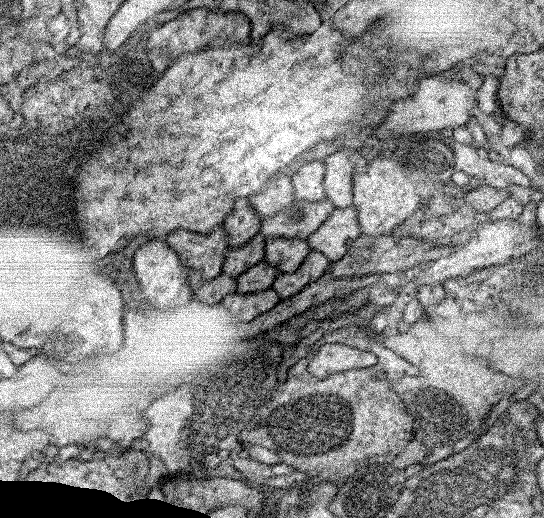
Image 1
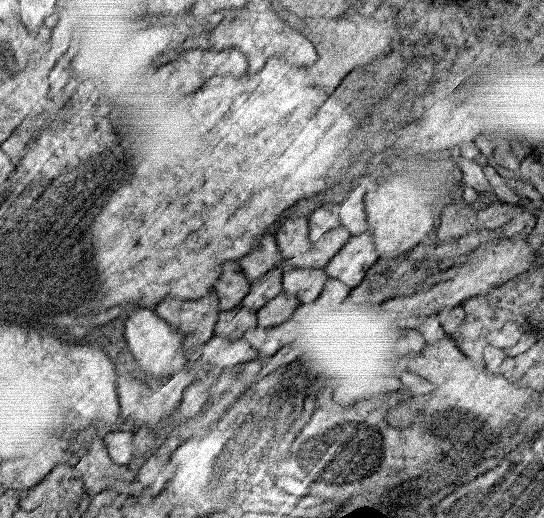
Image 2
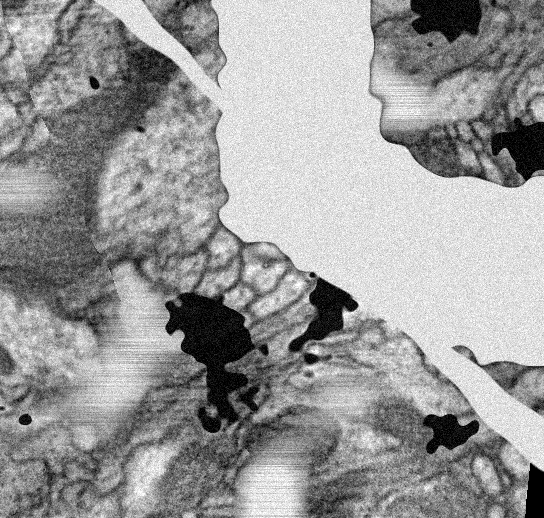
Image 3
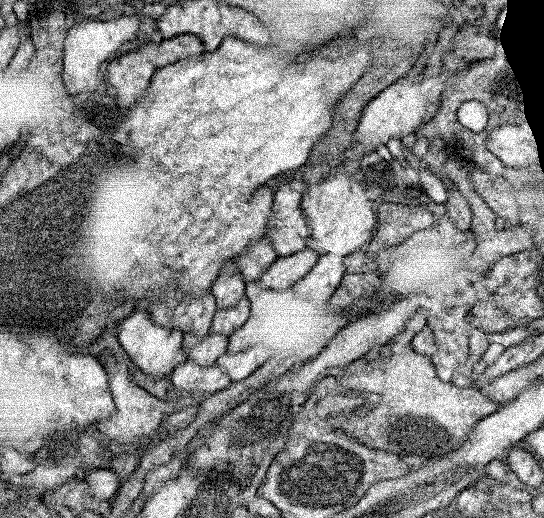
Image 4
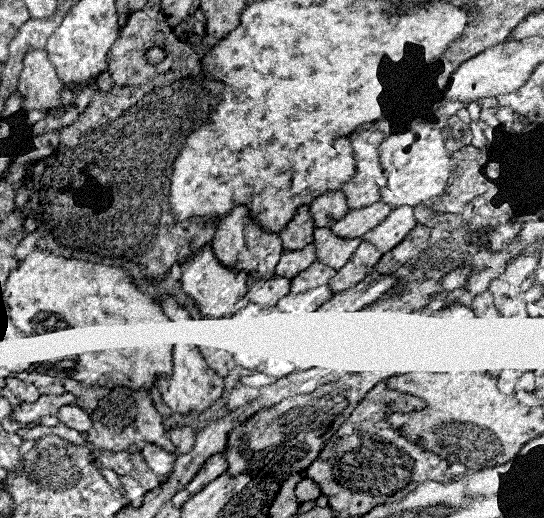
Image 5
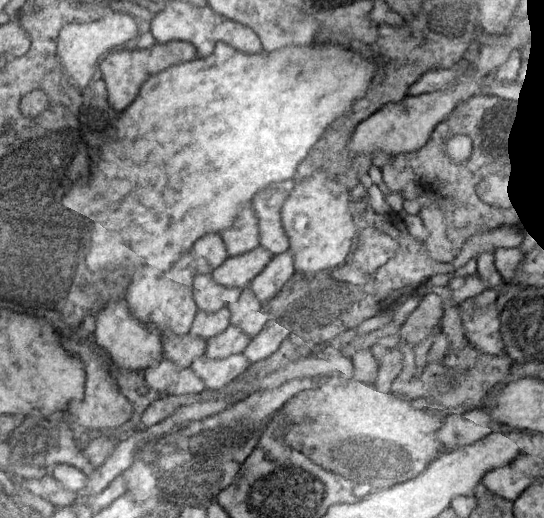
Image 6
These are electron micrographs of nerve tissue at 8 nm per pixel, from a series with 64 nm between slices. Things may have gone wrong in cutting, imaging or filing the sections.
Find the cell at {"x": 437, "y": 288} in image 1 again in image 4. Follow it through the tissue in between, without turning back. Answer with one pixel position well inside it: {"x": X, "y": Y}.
{"x": 423, "y": 344}

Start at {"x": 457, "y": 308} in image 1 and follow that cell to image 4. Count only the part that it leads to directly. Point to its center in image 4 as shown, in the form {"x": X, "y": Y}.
{"x": 510, "y": 283}

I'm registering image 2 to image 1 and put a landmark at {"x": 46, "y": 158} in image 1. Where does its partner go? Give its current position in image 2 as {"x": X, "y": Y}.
{"x": 52, "y": 210}

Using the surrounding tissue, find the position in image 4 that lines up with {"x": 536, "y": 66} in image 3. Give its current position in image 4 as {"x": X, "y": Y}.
{"x": 458, "y": 73}

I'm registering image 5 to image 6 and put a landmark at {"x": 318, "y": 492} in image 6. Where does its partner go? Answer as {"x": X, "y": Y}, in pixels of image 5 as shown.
{"x": 407, "y": 467}

